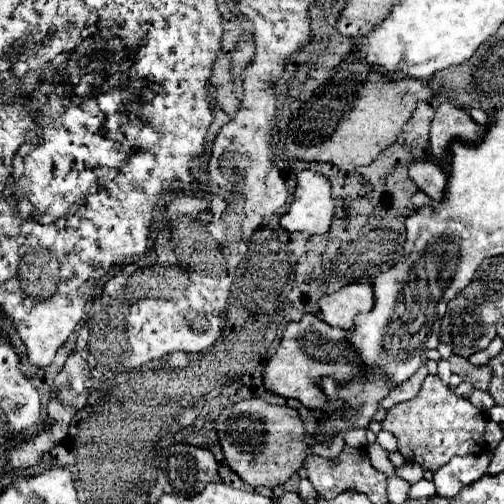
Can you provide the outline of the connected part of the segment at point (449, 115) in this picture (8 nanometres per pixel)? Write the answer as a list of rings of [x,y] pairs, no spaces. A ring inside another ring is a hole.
[[[442,102],[430,128],[430,152],[434,158],[442,158],[452,142],[472,142],[476,140],[476,132],[478,124],[466,110],[454,106],[452,102]]]

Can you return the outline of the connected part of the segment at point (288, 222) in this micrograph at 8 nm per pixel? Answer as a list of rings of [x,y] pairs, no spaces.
[[[302,170],[296,172],[294,200],[286,214],[282,214],[280,224],[288,232],[324,234],[330,228],[334,216],[334,200],[330,196],[330,184],[324,176]]]

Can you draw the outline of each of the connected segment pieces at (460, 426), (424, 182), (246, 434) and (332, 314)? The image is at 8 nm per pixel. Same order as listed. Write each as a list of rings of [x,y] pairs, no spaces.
[[[426,376],[416,398],[392,406],[382,422],[382,428],[398,440],[398,452],[404,462],[416,462],[424,470],[436,472],[454,456],[486,452],[486,420],[484,414],[462,396],[450,392],[438,376]]]
[[[430,158],[422,160],[410,160],[408,162],[408,176],[418,184],[422,192],[426,192],[432,200],[442,200],[444,186],[446,186],[446,174],[440,166],[436,166]]]
[[[242,400],[224,408],[216,420],[216,432],[224,452],[226,464],[250,486],[280,486],[292,476],[292,450],[306,450],[308,454],[320,454],[334,458],[342,452],[344,440],[336,436],[328,446],[318,444],[312,436],[306,436],[304,424],[296,410],[288,406],[272,406],[264,400]]]
[[[348,284],[342,286],[334,294],[324,294],[320,300],[320,318],[342,330],[354,328],[354,316],[360,312],[368,312],[374,304],[374,294],[370,284]]]

